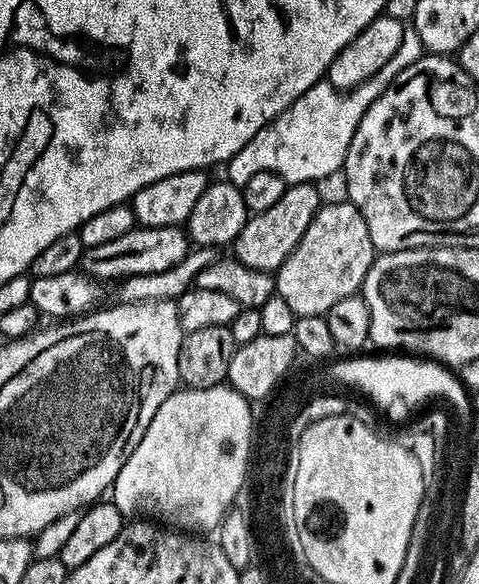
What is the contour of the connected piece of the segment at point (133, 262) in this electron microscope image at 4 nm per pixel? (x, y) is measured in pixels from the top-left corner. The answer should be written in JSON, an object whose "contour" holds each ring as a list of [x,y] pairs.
{"contour":[[[137,226],[129,230],[129,234],[124,234],[122,238],[116,238],[114,242],[105,242],[105,246],[93,246],[86,249],[81,261],[82,271],[86,272],[92,280],[106,282],[118,282],[124,276],[133,274],[153,274],[157,270],[169,270],[169,266],[177,266],[181,258],[185,258],[189,251],[189,237],[182,227],[174,228],[144,228]]]}

